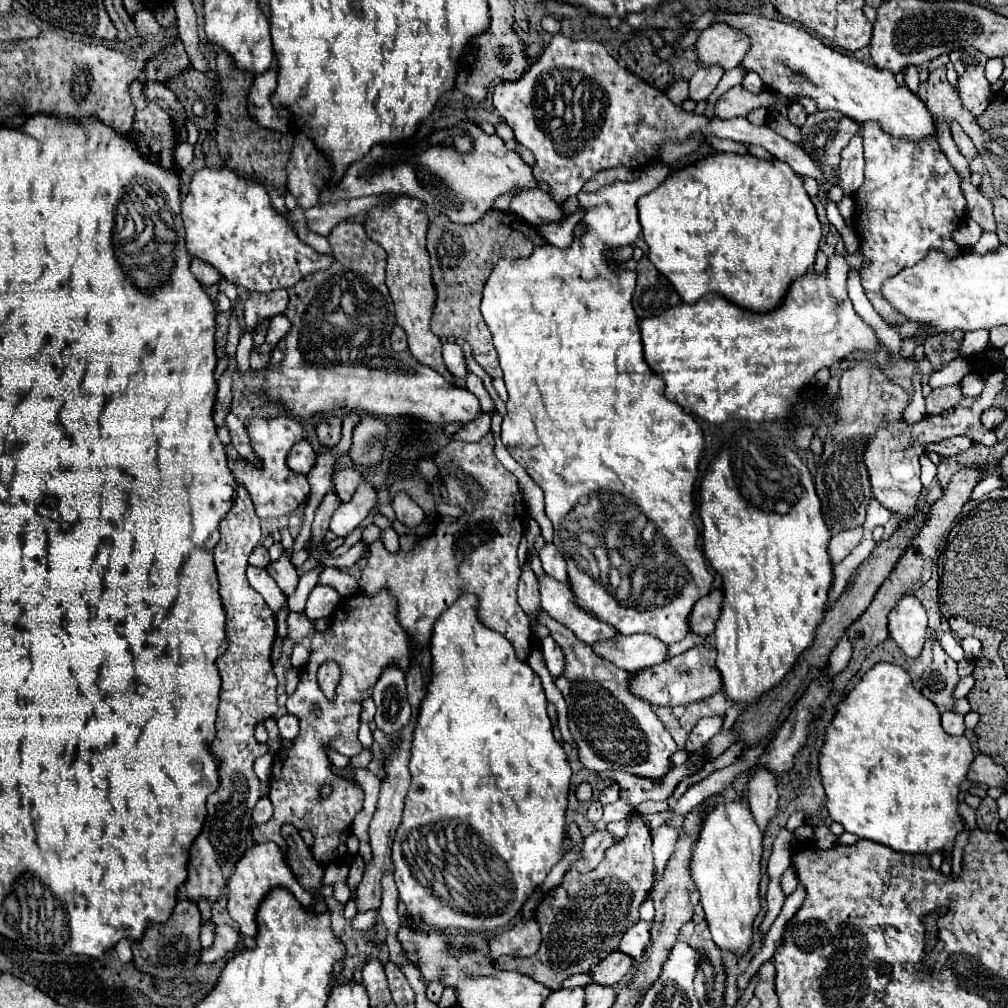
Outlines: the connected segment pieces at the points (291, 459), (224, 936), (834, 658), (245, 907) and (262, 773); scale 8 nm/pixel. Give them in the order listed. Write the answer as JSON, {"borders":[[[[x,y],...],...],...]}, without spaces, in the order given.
{"borders":[[[[301,440],[291,448],[291,452],[287,456],[287,466],[299,474],[309,474],[311,468],[315,466],[315,458],[317,456],[315,456],[315,450],[311,448],[311,444],[307,440]]],[[[217,926],[215,932],[215,942],[211,948],[201,948],[201,962],[211,964],[219,958],[229,956],[231,952],[235,952],[239,944],[239,932],[231,926]]],[[[843,636],[841,642],[839,642],[839,646],[835,648],[835,652],[833,652],[831,658],[829,658],[827,676],[833,678],[833,676],[837,676],[839,672],[843,672],[845,666],[847,666],[847,662],[849,662],[849,658],[851,658],[851,642],[847,640],[847,636]]],[[[265,842],[265,844],[253,844],[243,858],[239,858],[231,878],[227,880],[227,912],[229,916],[239,924],[239,930],[245,936],[255,936],[257,934],[257,922],[255,922],[255,914],[257,908],[261,904],[261,900],[267,896],[267,892],[273,886],[285,886],[287,890],[291,890],[291,894],[307,908],[313,904],[313,894],[309,890],[303,890],[295,878],[295,874],[291,874],[291,868],[285,860],[285,854],[281,852],[281,848],[275,842]]],[[[257,758],[257,760],[255,760],[255,774],[259,776],[261,782],[269,782],[271,762],[273,762],[273,758]]]]}

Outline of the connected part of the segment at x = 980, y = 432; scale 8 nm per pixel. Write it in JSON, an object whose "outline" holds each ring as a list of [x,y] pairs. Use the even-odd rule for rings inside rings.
{"outline":[[[1003,370],[991,372],[991,376],[985,380],[983,394],[979,396],[977,406],[973,406],[973,408],[955,406],[955,408],[945,410],[939,416],[925,416],[917,424],[905,424],[903,420],[899,420],[893,424],[893,430],[879,430],[879,434],[871,440],[871,446],[865,452],[865,466],[869,470],[871,490],[873,490],[875,500],[879,500],[893,514],[897,514],[901,518],[901,522],[909,522],[919,512],[917,500],[923,490],[921,480],[919,480],[919,456],[923,454],[925,444],[947,440],[953,436],[967,436],[975,444],[993,446],[997,442],[995,432],[987,430],[981,424],[981,414],[983,414],[983,410],[987,410],[993,404],[993,398],[1001,392],[1003,378],[1005,378]]]}

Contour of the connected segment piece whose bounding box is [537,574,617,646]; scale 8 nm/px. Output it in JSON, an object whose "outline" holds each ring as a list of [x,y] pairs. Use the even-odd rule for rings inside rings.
{"outline":[[[543,574],[537,578],[541,608],[559,624],[567,626],[579,640],[593,646],[599,640],[609,640],[617,636],[617,630],[605,622],[599,622],[585,610],[573,606],[571,590],[567,584],[557,582],[555,578]]]}

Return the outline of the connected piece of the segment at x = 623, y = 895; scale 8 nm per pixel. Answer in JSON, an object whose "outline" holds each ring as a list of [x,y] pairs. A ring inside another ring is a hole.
{"outline":[[[635,812],[629,820],[627,836],[619,846],[605,852],[603,862],[589,874],[567,872],[563,882],[543,894],[535,908],[535,920],[541,928],[543,942],[537,954],[529,958],[497,958],[501,970],[519,970],[521,974],[541,982],[551,990],[559,990],[561,982],[573,974],[589,972],[607,954],[615,952],[625,930],[639,922],[639,906],[647,900],[655,882],[651,832]]]}

